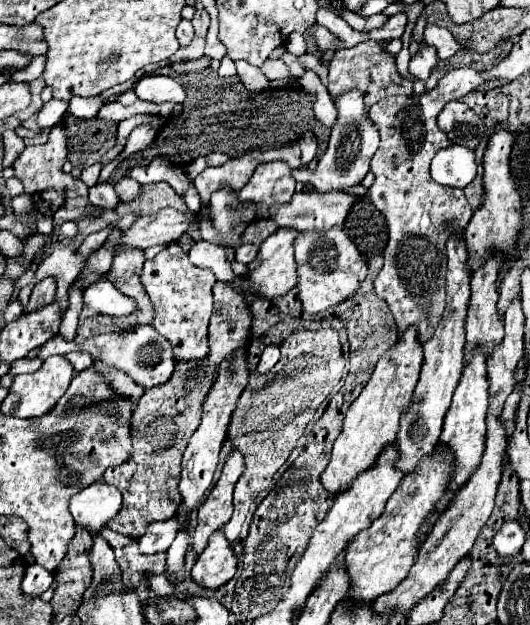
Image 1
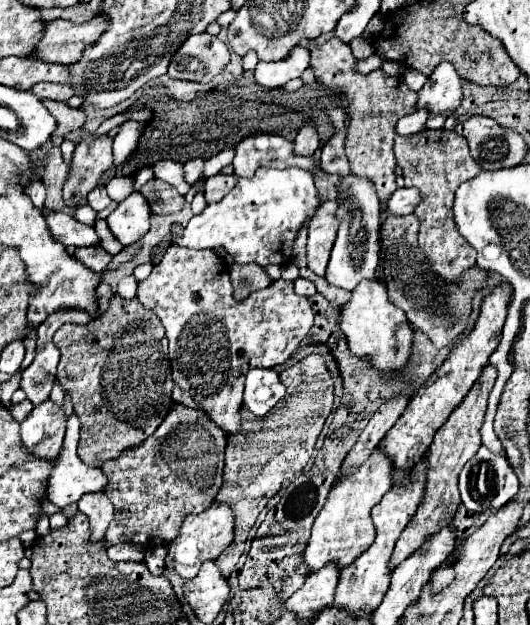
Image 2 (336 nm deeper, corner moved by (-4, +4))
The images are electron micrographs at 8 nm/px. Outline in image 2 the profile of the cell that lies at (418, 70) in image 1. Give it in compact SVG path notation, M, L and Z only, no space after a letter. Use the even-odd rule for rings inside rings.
M440 62L418 92L418 108L444 112L450 116L460 106L460 100L462 78L454 70L454 66L450 66L450 62Z

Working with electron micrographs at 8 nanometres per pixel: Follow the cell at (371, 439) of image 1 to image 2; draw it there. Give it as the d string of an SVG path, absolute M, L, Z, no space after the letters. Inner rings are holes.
M376 446L376 450L362 466L350 468L348 474L332 484L322 510L314 518L310 540L304 550L304 564L308 566L308 572L320 570L330 560L334 560L338 568L344 568L354 558L358 558L358 554L362 554L370 546L370 542L374 542L374 524L370 518L370 510L392 488L392 472L392 458L386 456L386 450Z

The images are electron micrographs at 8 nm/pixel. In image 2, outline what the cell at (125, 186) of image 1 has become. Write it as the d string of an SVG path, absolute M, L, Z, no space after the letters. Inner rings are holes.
M158 178L146 182L140 188L140 192L146 196L150 210L154 214L172 214L172 212L178 212L184 204L184 198L178 194L178 190Z

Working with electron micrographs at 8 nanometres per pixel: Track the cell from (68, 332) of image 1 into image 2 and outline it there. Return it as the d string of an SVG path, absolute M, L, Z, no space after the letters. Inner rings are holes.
M76 412L70 414L68 418L68 426L66 426L66 438L64 438L64 448L56 460L56 466L48 478L48 500L52 504L56 504L58 508L64 508L64 506L70 506L70 504L76 504L84 494L90 494L90 492L104 492L106 486L108 486L108 478L106 474L100 470L100 468L92 468L92 466L86 466L78 454L76 454L76 446L78 446L78 432L80 432L80 422L78 422L78 416Z

